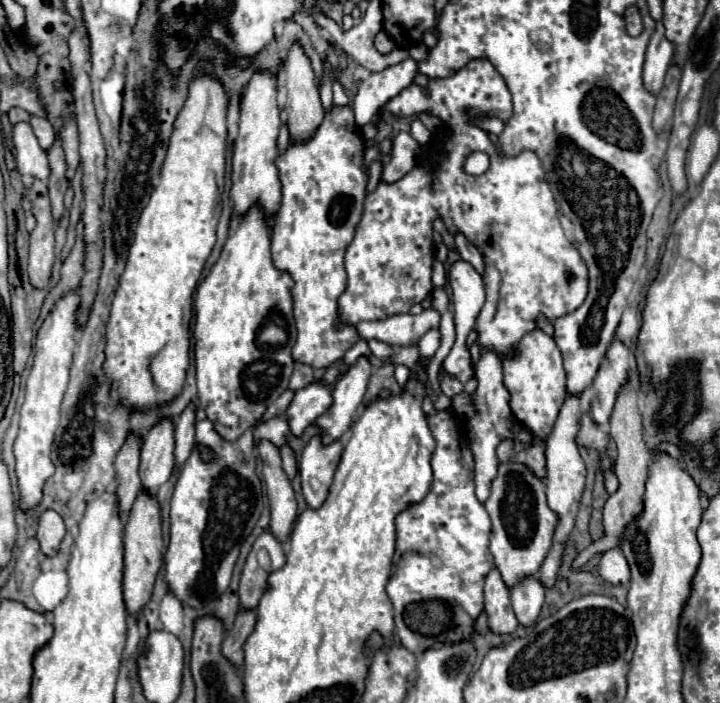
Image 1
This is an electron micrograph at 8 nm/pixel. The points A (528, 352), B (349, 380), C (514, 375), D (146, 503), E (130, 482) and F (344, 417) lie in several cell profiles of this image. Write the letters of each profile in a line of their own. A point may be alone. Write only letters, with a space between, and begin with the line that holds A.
A C
B F
D
E

